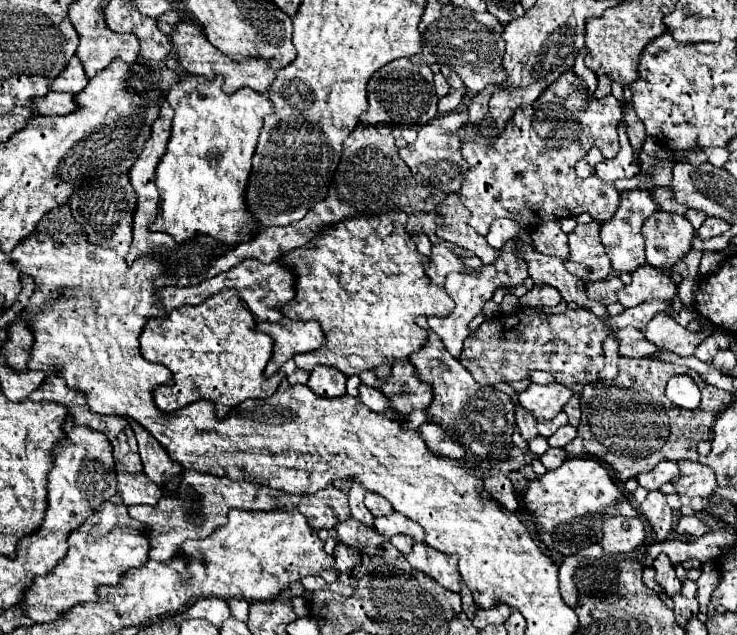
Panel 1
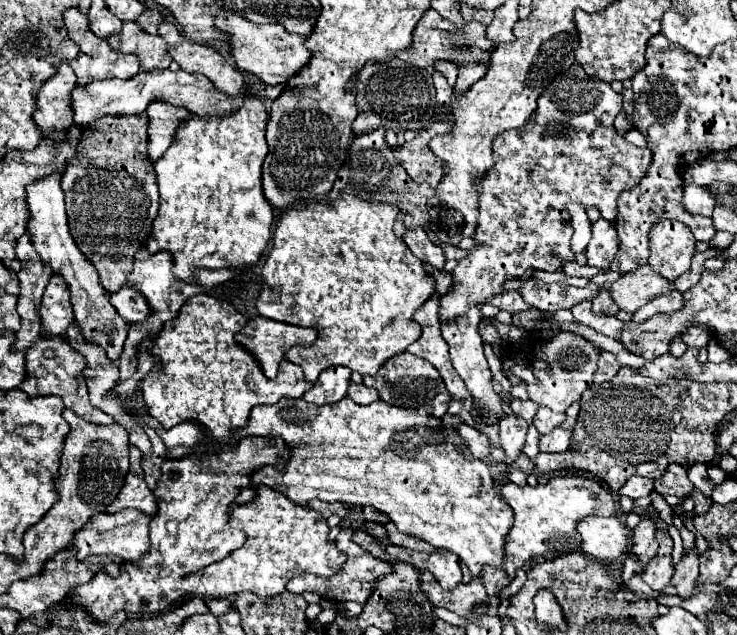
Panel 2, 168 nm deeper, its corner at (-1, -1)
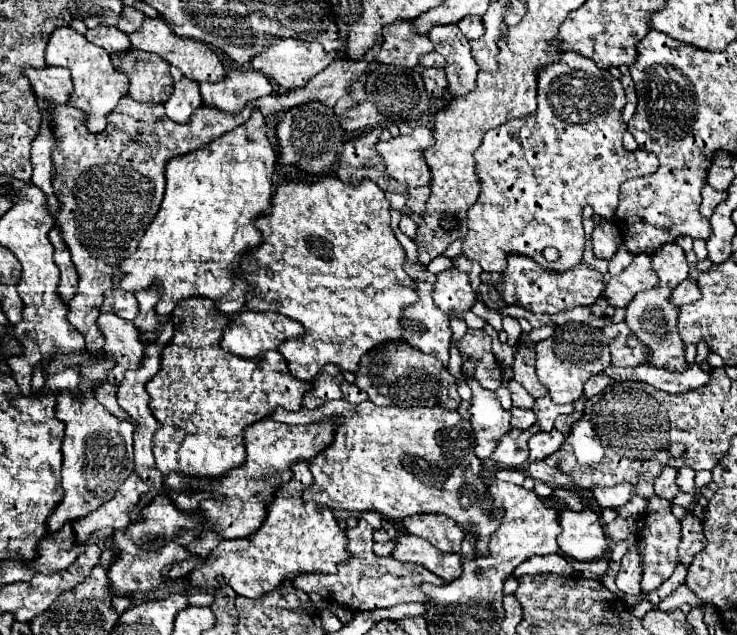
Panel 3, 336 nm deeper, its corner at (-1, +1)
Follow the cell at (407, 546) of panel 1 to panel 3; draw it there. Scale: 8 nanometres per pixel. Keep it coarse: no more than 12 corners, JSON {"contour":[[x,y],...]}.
{"contour":[[400,535],[392,553],[424,565],[444,581],[460,577],[460,555],[426,539]]}

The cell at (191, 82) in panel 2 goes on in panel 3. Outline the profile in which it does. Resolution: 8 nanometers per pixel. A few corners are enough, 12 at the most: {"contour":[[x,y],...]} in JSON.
{"contour":[[228,71],[200,83],[204,105],[238,113],[274,93],[260,71]]}

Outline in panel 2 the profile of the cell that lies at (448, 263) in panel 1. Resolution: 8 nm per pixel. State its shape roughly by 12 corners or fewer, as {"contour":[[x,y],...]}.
{"contour":[[422,227],[410,229],[404,243],[426,265],[442,271],[446,257]]}

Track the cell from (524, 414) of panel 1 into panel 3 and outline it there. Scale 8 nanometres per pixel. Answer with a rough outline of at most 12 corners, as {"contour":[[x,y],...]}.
{"contour":[[514,379],[508,383],[516,407],[534,405],[534,397],[528,395]]}

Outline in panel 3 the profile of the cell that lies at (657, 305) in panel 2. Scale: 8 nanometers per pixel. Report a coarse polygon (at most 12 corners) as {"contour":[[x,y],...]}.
{"contour":[[688,277],[670,303],[680,307],[700,299],[698,281]]}

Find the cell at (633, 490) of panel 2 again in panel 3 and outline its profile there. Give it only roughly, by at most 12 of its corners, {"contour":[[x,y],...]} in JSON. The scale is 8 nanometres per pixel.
{"contour":[[630,485],[590,487],[600,507],[630,501]]}

